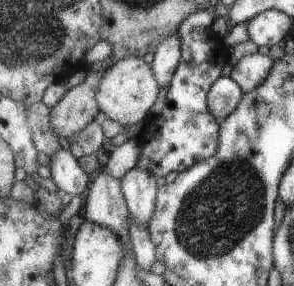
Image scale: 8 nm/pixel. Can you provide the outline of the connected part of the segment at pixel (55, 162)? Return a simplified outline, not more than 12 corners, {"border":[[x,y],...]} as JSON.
{"border":[[70,149],[51,160],[51,178],[60,191],[88,193],[90,176]]}

